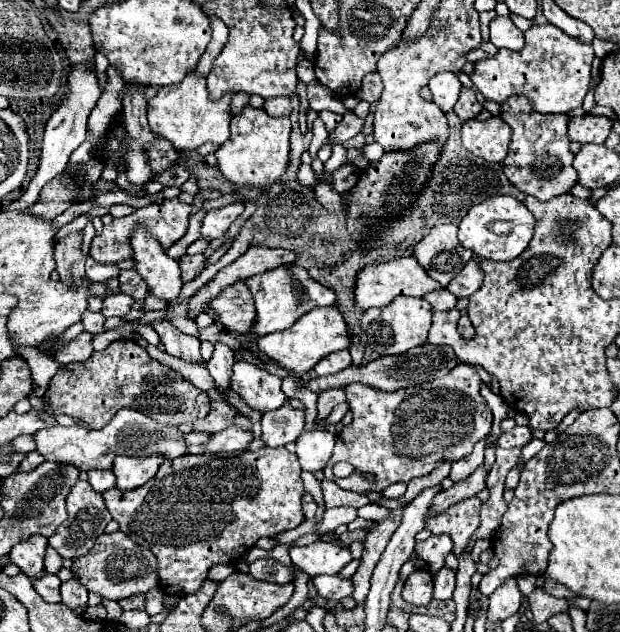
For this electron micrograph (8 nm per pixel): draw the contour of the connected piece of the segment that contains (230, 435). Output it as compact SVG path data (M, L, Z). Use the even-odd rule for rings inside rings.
M228 427L224 431L212 433L206 443L202 443L210 453L220 453L220 451L242 451L248 447L252 441L252 433L248 431L238 431L238 427Z

